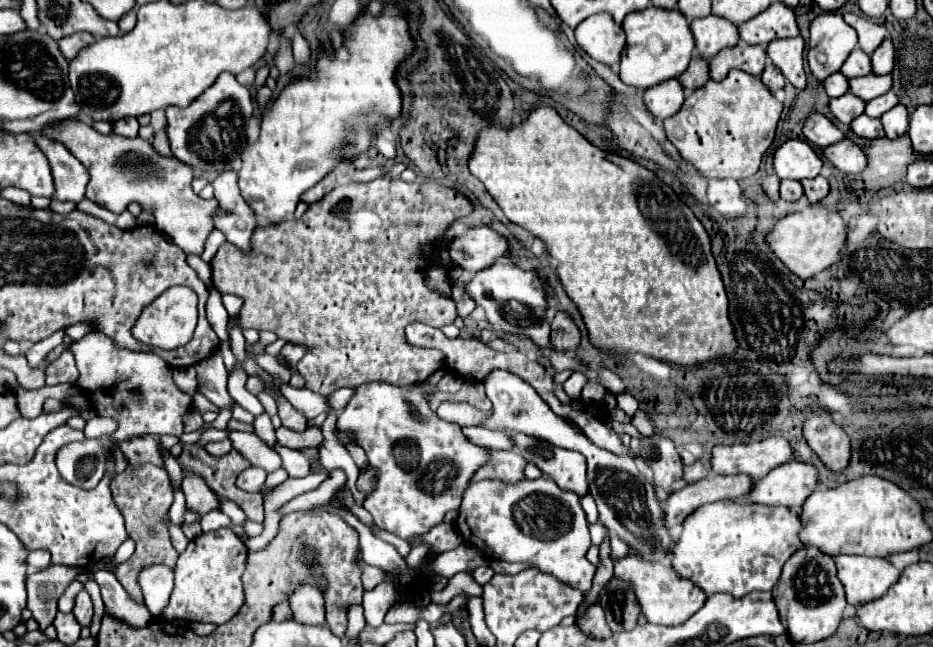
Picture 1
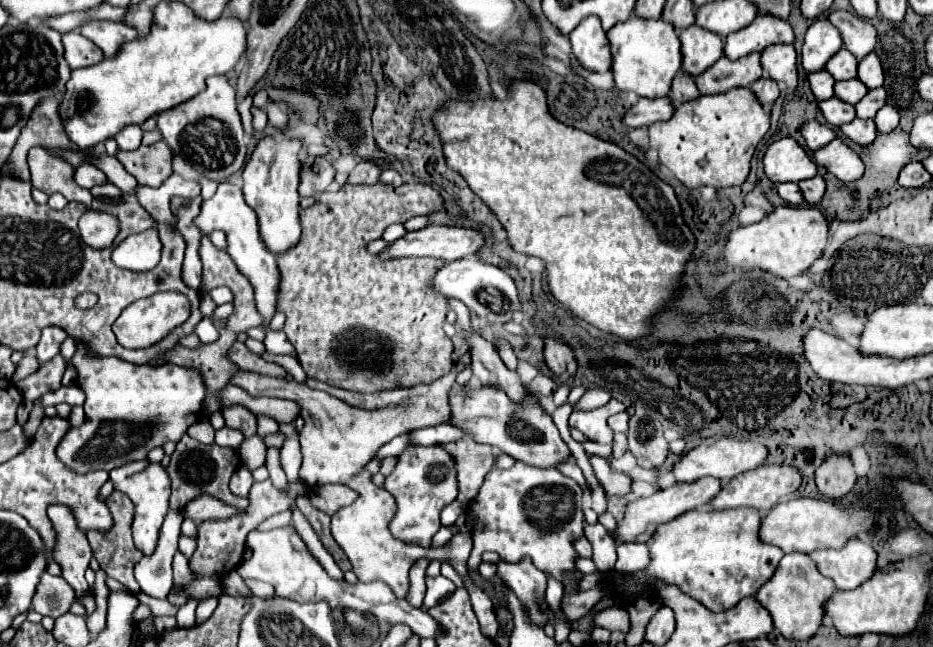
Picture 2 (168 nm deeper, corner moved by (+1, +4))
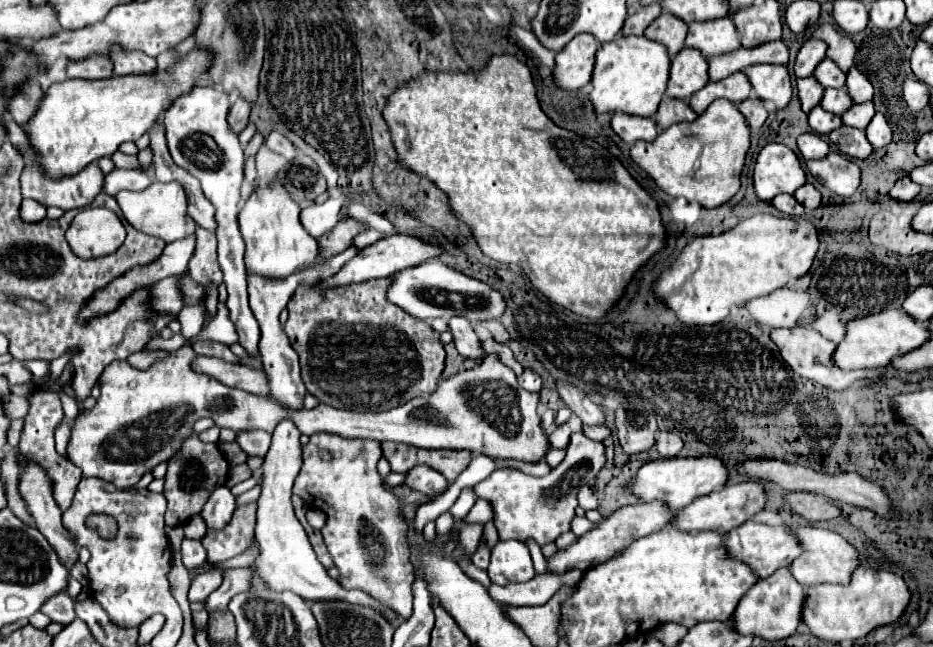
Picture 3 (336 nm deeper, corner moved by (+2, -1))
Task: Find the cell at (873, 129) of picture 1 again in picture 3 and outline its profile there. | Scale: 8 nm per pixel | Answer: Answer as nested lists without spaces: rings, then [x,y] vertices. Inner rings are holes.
[[[842,125],[840,129],[832,131],[830,133],[830,139],[838,145],[838,149],[844,155],[854,157],[854,159],[866,159],[872,153],[872,149],[874,149],[868,143],[864,131],[856,129],[856,127],[848,127],[848,125]]]

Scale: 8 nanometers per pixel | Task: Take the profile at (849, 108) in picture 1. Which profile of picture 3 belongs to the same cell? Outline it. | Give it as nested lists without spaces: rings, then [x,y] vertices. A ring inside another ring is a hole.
[[[818,105],[818,107],[814,107],[814,109],[810,111],[808,123],[810,123],[810,127],[812,127],[816,133],[824,135],[824,133],[830,133],[830,131],[842,127],[842,117],[840,117],[840,115],[834,115],[834,113],[830,113],[830,111],[826,111],[826,109],[822,109],[822,107]]]

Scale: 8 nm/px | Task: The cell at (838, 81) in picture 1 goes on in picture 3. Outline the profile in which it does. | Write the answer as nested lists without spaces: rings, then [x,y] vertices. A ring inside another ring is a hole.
[[[806,77],[806,79],[798,79],[798,95],[800,95],[800,103],[802,103],[802,111],[810,113],[812,107],[816,107],[822,101],[824,95],[824,87],[816,81],[816,77]]]

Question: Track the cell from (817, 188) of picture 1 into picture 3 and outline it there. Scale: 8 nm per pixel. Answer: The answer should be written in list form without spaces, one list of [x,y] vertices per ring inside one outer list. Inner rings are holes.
[[[812,183],[802,185],[802,187],[794,193],[794,197],[796,197],[796,201],[800,201],[800,203],[806,207],[808,213],[814,211],[814,209],[820,205],[820,191],[818,191]]]

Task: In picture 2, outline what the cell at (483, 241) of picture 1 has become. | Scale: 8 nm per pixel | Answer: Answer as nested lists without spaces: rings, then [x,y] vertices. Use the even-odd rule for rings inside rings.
[[[427,224],[425,228],[415,230],[415,232],[407,232],[403,238],[391,242],[381,254],[377,254],[377,258],[379,260],[395,260],[395,258],[405,258],[405,256],[415,256],[415,258],[429,256],[429,258],[437,258],[443,262],[451,262],[451,260],[459,260],[465,256],[473,256],[481,246],[483,246],[483,236],[475,230]]]

